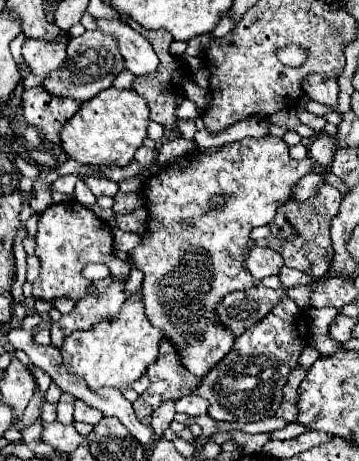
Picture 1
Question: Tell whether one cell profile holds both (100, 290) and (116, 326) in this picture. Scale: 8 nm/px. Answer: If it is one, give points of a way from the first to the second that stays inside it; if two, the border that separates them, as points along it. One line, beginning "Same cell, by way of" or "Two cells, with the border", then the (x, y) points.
Two cells, with the border (60, 348), (73, 331), (88, 329), (98, 322), (116, 316), (120, 312), (126, 296)

